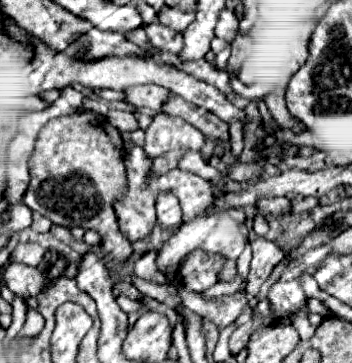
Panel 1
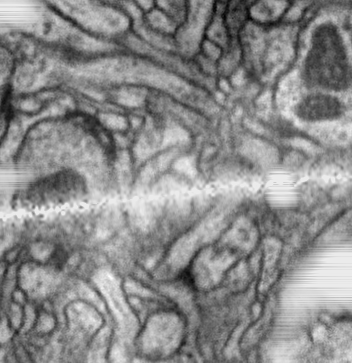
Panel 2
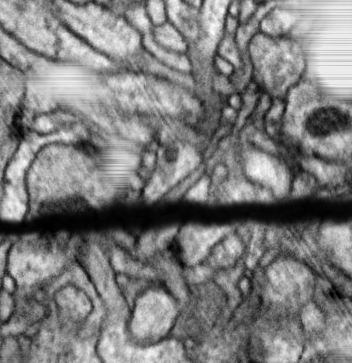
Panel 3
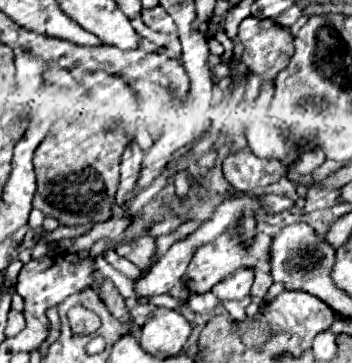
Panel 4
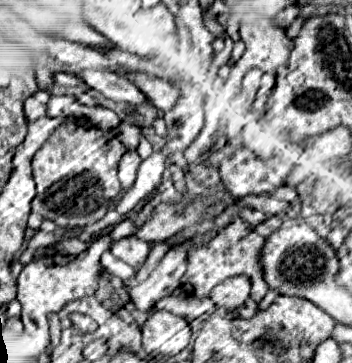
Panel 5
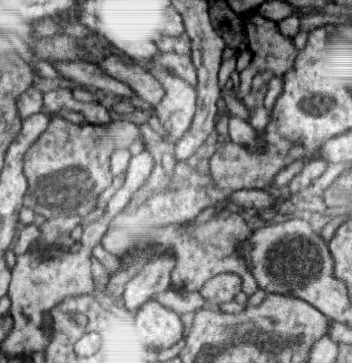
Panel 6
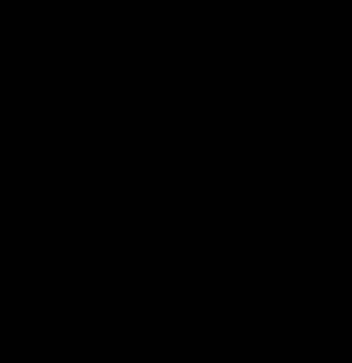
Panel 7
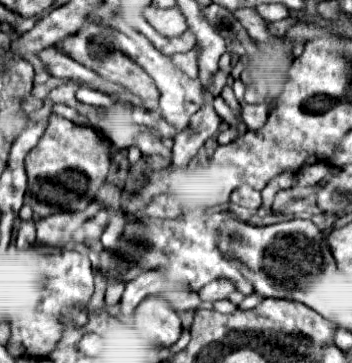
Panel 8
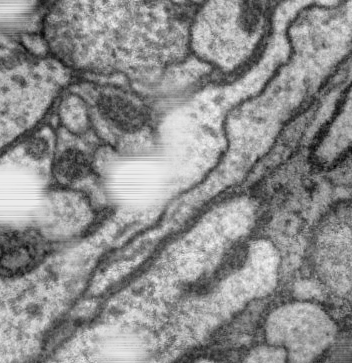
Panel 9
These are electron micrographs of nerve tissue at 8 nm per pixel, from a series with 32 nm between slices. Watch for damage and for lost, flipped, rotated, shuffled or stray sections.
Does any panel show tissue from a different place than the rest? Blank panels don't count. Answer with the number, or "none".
9

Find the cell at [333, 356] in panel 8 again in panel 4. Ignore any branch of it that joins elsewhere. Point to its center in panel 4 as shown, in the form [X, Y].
[325, 346]

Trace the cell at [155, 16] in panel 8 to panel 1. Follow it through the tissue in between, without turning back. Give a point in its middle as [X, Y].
[172, 19]

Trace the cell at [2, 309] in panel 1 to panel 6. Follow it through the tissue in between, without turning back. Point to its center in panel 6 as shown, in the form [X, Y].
[3, 328]

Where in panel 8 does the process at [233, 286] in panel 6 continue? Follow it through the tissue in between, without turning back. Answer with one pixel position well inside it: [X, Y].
[215, 291]

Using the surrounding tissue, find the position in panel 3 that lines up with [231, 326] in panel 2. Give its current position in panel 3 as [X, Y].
[220, 305]

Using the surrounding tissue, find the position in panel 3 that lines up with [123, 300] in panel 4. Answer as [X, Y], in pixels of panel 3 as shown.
[113, 277]

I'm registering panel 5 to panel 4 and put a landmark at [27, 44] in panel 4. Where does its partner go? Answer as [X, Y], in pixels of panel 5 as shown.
[44, 50]

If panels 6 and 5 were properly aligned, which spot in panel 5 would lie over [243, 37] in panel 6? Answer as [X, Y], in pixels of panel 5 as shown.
[235, 32]

